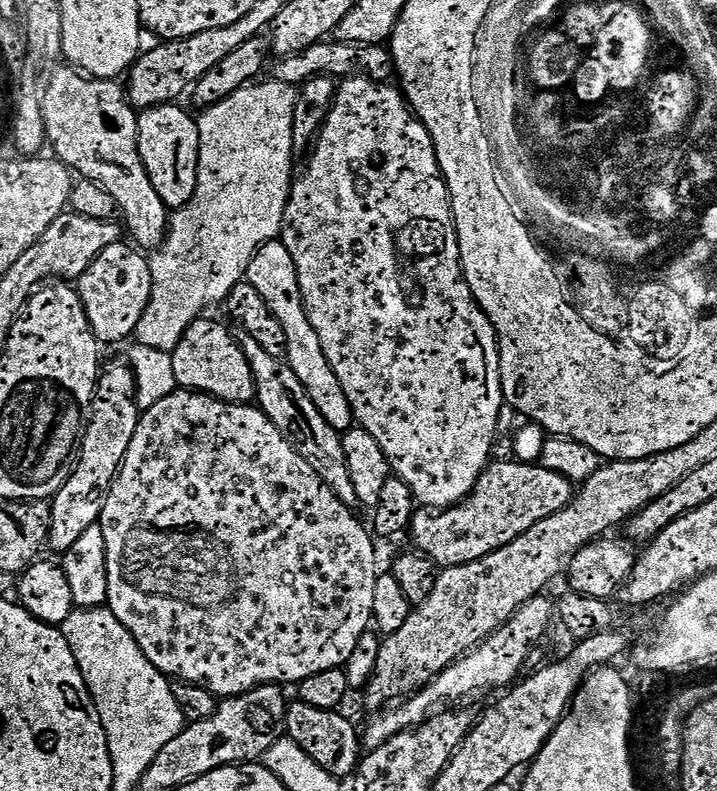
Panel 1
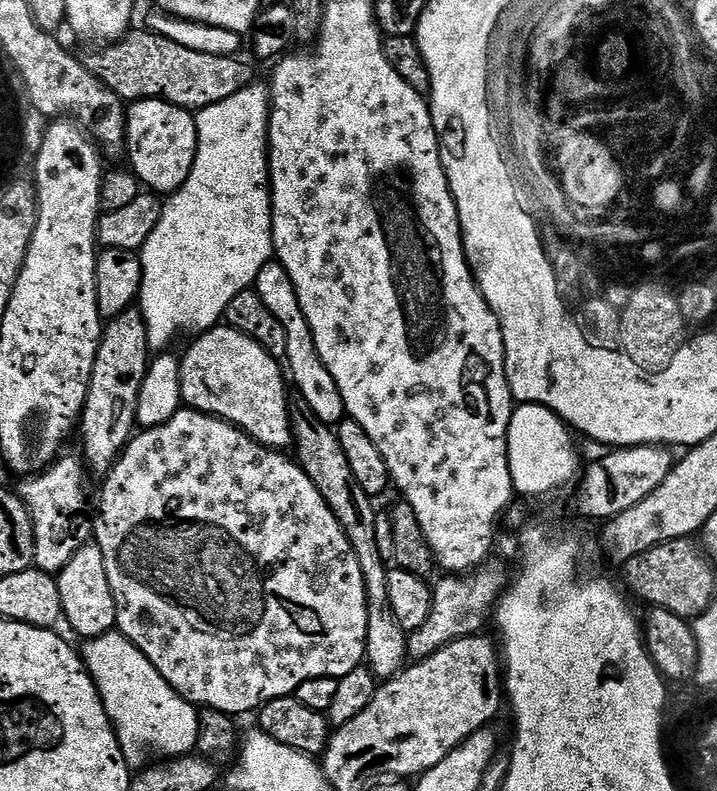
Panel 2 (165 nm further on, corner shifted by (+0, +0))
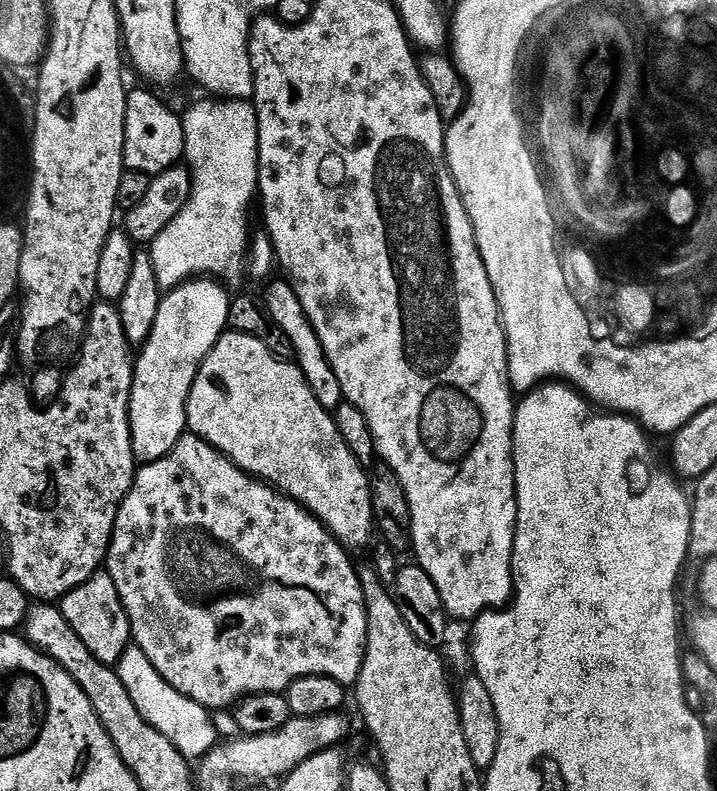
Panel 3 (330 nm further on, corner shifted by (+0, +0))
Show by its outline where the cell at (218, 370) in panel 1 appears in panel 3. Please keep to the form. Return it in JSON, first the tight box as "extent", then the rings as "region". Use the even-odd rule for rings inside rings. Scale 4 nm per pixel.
{"extent":[186,331,373,550],"region":[[[225,331],[200,363],[188,395],[186,414],[187,431],[191,435],[214,446],[222,455],[229,456],[243,472],[292,497],[307,512],[317,516],[339,544],[355,550],[373,543],[369,473],[365,465],[359,464],[354,454],[350,454],[350,446],[346,446],[346,442],[342,442],[342,434],[338,434],[335,415],[324,408],[318,398],[314,398],[302,370],[295,363],[275,356],[269,348],[262,346],[262,342],[258,342],[258,338],[250,338],[250,334]]]}

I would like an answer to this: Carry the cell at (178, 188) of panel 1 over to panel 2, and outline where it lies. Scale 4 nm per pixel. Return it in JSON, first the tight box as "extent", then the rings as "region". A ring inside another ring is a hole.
{"extent":[126,100,198,194],"region":[[[137,100],[126,112],[126,149],[132,159],[131,171],[145,189],[156,194],[177,192],[190,178],[190,170],[194,166],[194,158],[198,150],[198,130],[196,117],[187,108],[179,108],[170,102],[161,100]]]}

